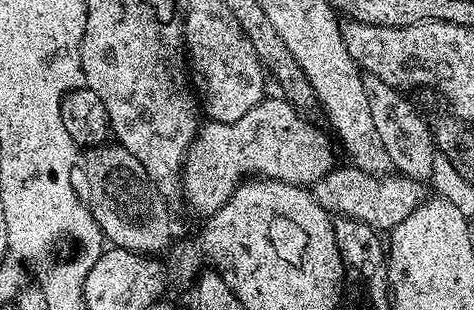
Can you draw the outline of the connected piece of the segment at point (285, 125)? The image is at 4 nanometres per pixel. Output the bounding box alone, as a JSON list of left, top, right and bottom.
[182,97,338,216]

